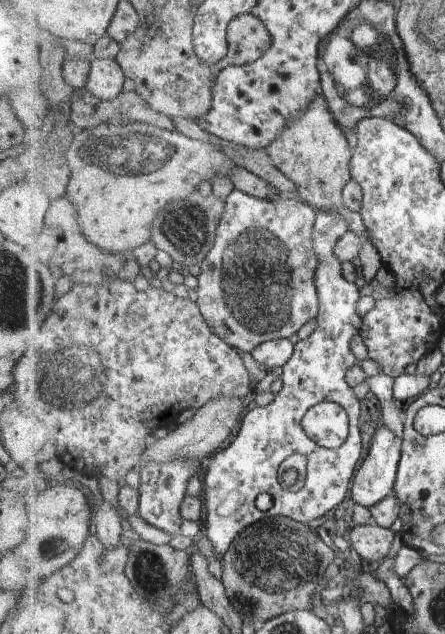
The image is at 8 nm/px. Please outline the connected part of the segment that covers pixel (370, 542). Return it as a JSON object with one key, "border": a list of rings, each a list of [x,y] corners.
{"border":[[[377,523],[355,525],[350,532],[350,545],[361,556],[364,563],[384,560],[391,552],[395,532]]]}

